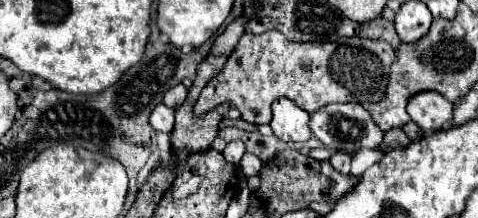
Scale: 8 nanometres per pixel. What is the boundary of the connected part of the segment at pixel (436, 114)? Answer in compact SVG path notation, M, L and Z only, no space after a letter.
M420 92L408 100L408 114L410 118L424 130L424 132L438 132L448 126L454 118L452 102L448 102L438 92Z

